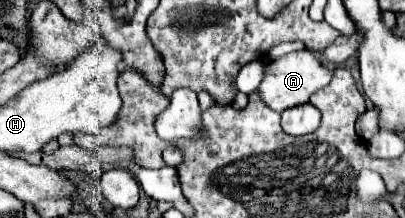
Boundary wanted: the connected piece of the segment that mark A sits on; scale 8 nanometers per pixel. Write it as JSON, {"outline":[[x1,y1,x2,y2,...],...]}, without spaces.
{"outline":[[300,50,300,52,292,52,292,54,286,54,282,58,274,60,268,66,266,76,260,82,260,86,258,86,256,92,262,96,262,100,272,110,284,112,288,108,306,104,314,92,318,92,318,90,322,90,324,86,330,84,332,74,334,74,334,68,330,68,328,64,324,64,316,52,312,52,312,50]]}

